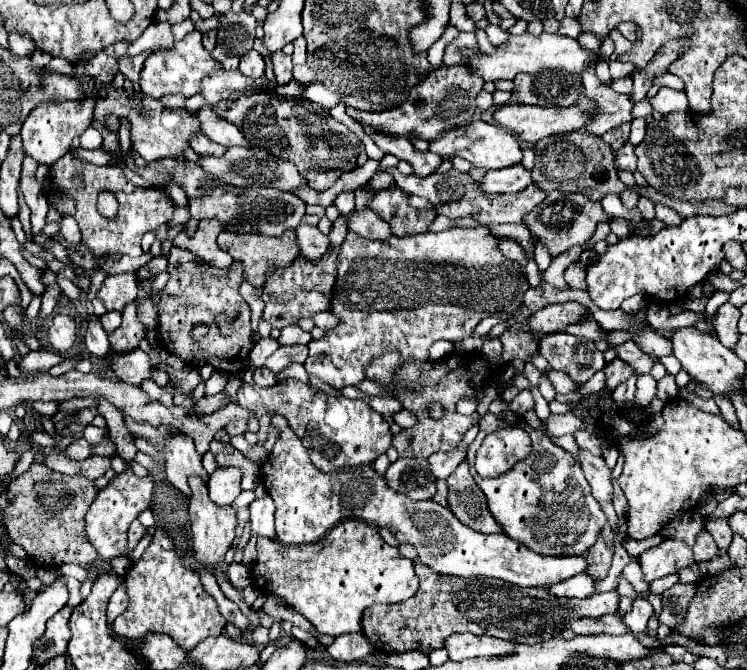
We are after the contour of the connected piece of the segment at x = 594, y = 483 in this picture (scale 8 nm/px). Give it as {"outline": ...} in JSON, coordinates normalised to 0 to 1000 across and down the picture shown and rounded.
{"outline":[[[778,673],[778,697],[783,703],[783,715],[794,730],[794,742],[802,751],[821,745],[821,724],[818,724],[818,700],[813,697],[807,682],[797,682],[786,673]]]}

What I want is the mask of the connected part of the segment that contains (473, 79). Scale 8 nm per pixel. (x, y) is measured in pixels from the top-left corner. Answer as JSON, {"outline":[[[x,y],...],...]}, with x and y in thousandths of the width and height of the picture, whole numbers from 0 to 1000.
{"outline":[[[606,97],[606,100],[588,100],[582,103],[566,124],[556,127],[545,151],[523,166],[513,169],[491,169],[478,166],[473,160],[465,160],[465,172],[473,181],[483,181],[489,187],[497,187],[502,196],[521,201],[521,204],[561,204],[569,210],[580,210],[598,193],[614,190],[625,184],[636,169],[636,145],[647,133],[647,118],[639,115],[628,97]]]}

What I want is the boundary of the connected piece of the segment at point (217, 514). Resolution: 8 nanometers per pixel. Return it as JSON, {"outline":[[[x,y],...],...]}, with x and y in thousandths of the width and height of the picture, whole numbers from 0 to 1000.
{"outline":[[[256,712],[253,727],[256,727],[253,778],[256,778],[256,793],[258,793],[258,831],[269,846],[288,849],[301,834],[301,825],[307,822],[307,816],[315,804],[312,793],[317,784],[317,772],[309,757],[288,757],[288,751],[282,751],[282,745],[277,739],[277,727],[269,715]]]}

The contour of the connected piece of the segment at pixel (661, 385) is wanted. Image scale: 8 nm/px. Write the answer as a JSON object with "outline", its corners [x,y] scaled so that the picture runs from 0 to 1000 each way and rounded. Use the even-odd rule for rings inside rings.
{"outline":[[[890,560],[882,572],[880,572],[880,593],[888,599],[896,599],[901,593],[906,593],[906,572],[901,560]]]}

